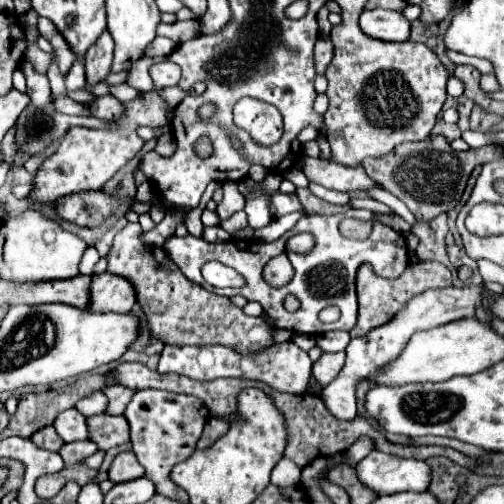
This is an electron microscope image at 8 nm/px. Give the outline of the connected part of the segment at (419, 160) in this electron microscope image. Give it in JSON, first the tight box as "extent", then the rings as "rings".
{"extent":[362,135,500,221],"rings":[[[430,135],[420,143],[402,143],[392,153],[380,159],[364,159],[362,167],[366,169],[370,179],[378,181],[386,191],[404,201],[418,221],[430,221],[460,203],[466,181],[478,163],[494,161],[496,157],[500,157],[500,153],[500,145],[488,145],[458,153],[452,151],[452,147],[442,135]]]}

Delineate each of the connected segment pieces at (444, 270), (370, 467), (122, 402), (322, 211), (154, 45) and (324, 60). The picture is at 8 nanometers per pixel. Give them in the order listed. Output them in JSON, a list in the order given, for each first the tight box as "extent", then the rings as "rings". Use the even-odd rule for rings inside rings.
[{"extent":[350,261,452,337],"rings":[[[420,261],[410,263],[406,271],[398,279],[384,279],[376,277],[372,273],[372,267],[360,267],[356,273],[356,295],[358,295],[358,323],[350,331],[352,337],[362,337],[370,333],[376,327],[382,327],[390,323],[414,297],[428,289],[440,289],[440,287],[452,287],[452,273],[446,265],[438,261]]]},{"extent":[356,451,430,495],"rings":[[[372,451],[356,463],[356,473],[362,485],[378,495],[392,495],[402,491],[426,491],[430,481],[430,469],[424,461],[402,459]]]},{"extent":[102,385,136,415],"rings":[[[110,385],[110,387],[104,387],[102,393],[108,397],[106,413],[108,415],[122,415],[136,391],[128,389],[128,387],[122,387],[122,385]]]},{"extent":[296,189,350,215],"rings":[[[296,189],[296,195],[304,207],[304,211],[310,213],[318,213],[318,215],[332,215],[332,213],[342,213],[350,208],[349,205],[334,205],[314,197],[310,193],[310,189]]]},{"extent":[142,36,176,57],"rings":[[[157,36],[144,50],[142,57],[165,57],[176,47],[174,42],[166,37]]]},{"extent":[314,35,334,74],"rings":[[[322,35],[316,43],[316,49],[314,49],[314,59],[317,74],[325,74],[326,67],[330,64],[330,59],[334,55],[334,49],[332,49],[332,43],[328,39],[328,35]]]}]

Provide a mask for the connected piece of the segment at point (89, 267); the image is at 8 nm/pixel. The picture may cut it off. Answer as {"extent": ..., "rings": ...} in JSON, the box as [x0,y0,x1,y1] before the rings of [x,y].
{"extent":[79,247,101,275],"rings":[[[94,247],[87,248],[79,264],[80,273],[84,275],[92,275],[93,268],[96,265],[96,263],[98,263],[100,258],[101,257],[96,248]]]}

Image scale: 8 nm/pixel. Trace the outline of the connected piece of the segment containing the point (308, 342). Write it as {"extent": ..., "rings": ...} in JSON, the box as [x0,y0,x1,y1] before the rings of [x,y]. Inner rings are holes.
{"extent":[292,333,316,351],"rings":[[[296,333],[296,335],[292,337],[292,341],[294,341],[300,349],[304,349],[304,351],[309,351],[316,345],[316,338],[313,335],[302,335],[302,333]]]}

